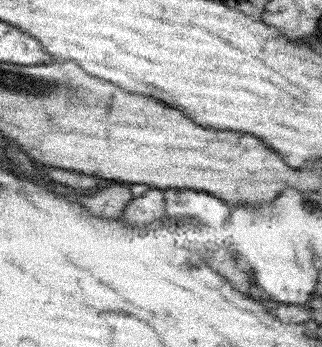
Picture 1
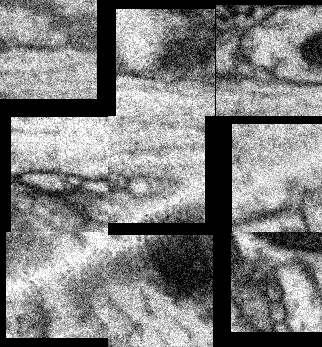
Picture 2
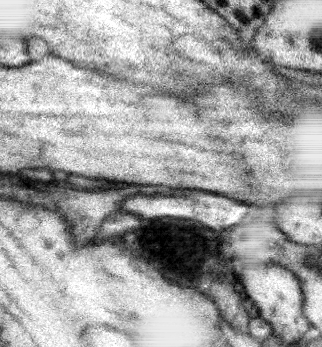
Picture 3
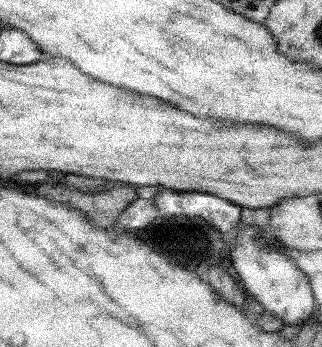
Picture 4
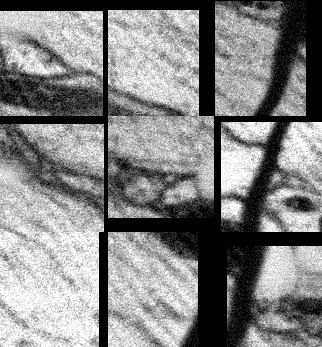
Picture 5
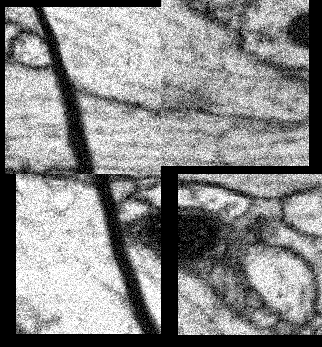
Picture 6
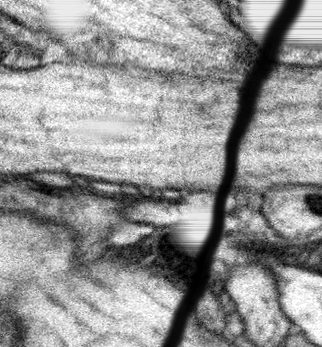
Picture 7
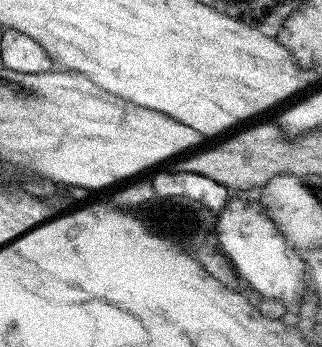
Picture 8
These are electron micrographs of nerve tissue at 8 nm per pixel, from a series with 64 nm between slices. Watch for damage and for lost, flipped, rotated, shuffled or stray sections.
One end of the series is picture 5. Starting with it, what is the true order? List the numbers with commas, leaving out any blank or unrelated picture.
5, 1, 8, 4, 6, 3, 7, 2

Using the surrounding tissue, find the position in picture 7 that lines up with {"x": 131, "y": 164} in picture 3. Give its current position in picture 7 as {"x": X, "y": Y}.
{"x": 149, "y": 169}

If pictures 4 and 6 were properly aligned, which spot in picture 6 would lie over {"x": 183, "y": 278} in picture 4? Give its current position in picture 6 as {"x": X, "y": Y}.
{"x": 182, "y": 271}

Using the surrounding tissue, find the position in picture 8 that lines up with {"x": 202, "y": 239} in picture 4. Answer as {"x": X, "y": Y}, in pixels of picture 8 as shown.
{"x": 192, "y": 223}

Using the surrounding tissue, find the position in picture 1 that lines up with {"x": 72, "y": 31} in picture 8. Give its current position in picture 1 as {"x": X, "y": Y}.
{"x": 60, "y": 22}

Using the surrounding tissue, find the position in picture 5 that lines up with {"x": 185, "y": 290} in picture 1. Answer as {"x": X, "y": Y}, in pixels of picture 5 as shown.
{"x": 186, "y": 296}

